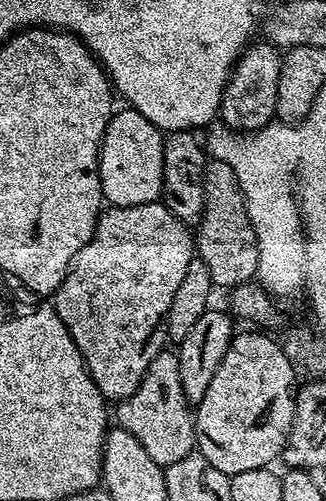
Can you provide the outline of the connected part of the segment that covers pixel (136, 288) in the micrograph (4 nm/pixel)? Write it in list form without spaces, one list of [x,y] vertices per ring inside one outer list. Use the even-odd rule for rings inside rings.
[[[155,202],[152,204],[124,206],[123,208],[107,207],[98,217],[98,225],[94,227],[92,238],[70,261],[70,268],[66,272],[66,277],[62,279],[62,285],[52,293],[52,307],[54,313],[60,318],[60,322],[64,322],[68,334],[76,342],[90,376],[96,382],[100,394],[105,396],[107,401],[121,402],[130,397],[140,386],[140,382],[144,378],[152,358],[156,358],[159,352],[163,351],[164,344],[162,344],[162,340],[164,341],[164,336],[162,331],[166,322],[166,315],[172,306],[172,298],[176,298],[176,290],[180,290],[180,282],[184,282],[184,274],[188,274],[188,266],[194,259],[196,259],[196,240],[191,229],[183,220],[176,219],[167,210],[165,203]]]

